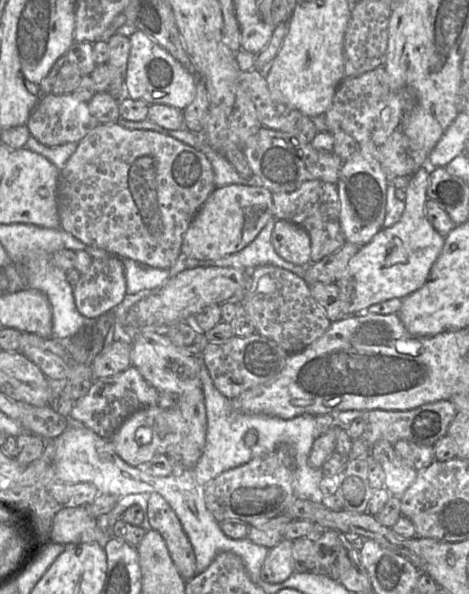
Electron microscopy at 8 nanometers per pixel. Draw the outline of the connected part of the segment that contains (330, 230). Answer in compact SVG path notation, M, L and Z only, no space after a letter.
M309 180L296 190L272 193L274 217L303 227L311 240L311 262L317 262L337 251L345 242L339 221L339 200L336 184L322 180Z

